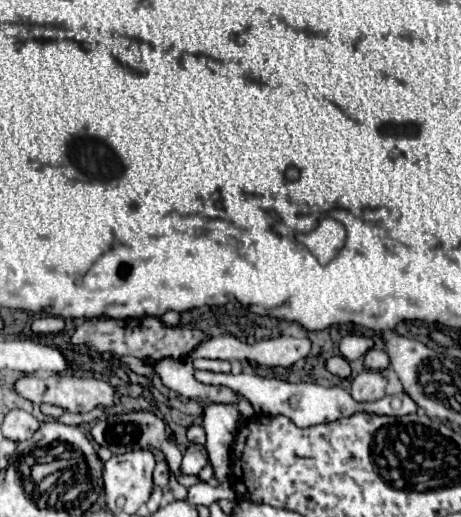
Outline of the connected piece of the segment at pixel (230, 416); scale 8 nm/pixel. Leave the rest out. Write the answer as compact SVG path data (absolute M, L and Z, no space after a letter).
M208 404L202 414L206 452L220 482L230 474L230 444L238 432L238 410L232 404Z

